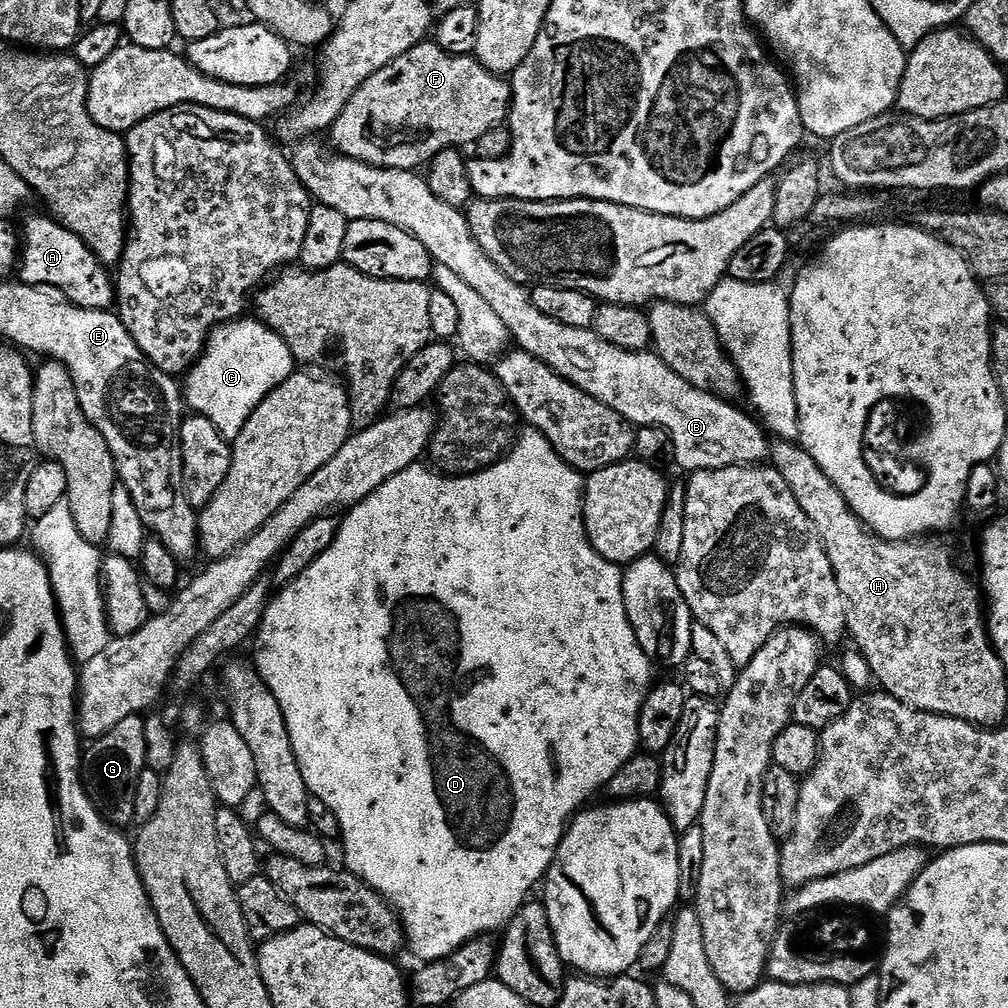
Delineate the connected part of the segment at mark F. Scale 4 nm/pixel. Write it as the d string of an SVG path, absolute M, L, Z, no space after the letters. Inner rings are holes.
M421 42L415 44L409 52L402 54L394 62L390 62L384 69L378 70L373 76L367 77L360 89L348 100L348 104L340 111L340 116L335 120L330 129L331 143L335 151L341 156L348 156L352 160L361 160L363 164L373 164L375 168L393 168L399 172L411 172L428 166L440 151L447 148L459 149L462 144L475 145L490 130L501 127L509 119L512 106L512 85L507 79L501 78L497 73L484 67L479 60L472 56L451 56L442 50L435 42Z

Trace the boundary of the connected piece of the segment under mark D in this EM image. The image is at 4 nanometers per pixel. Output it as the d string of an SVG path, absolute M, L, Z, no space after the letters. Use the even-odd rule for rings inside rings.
M528 430L525 433L525 436L523 433L515 441L514 447L503 460L498 461L497 464L491 464L488 468L483 468L480 472L475 472L472 476L441 474L431 467L423 468L423 463L417 462L411 464L406 470L394 474L394 478L390 478L382 486L378 486L374 494L370 494L360 504L351 508L345 515L348 517L343 517L340 532L331 546L304 573L287 585L281 591L284 593L280 597L277 595L269 603L268 609L264 612L264 620L260 623L260 630L254 637L254 645L256 644L254 667L264 679L264 685L274 694L274 698L278 698L278 706L286 718L292 749L298 766L302 770L302 778L306 782L309 793L315 799L317 796L336 815L336 820L340 823L340 832L344 835L344 860L348 863L345 864L347 871L364 881L374 891L379 892L396 909L404 925L407 951L412 951L420 962L447 960L468 941L483 937L485 934L492 934L488 932L494 931L495 928L503 929L514 913L529 899L528 891L536 883L539 885L545 879L548 867L551 866L552 859L556 857L565 831L570 821L577 815L578 809L587 805L589 803L587 800L599 788L601 791L610 782L610 778L614 778L614 774L618 774L618 770L626 766L629 758L637 755L640 748L638 718L644 700L654 684L653 661L649 660L642 650L624 605L624 572L617 565L599 556L591 541L588 540L588 530L584 525L585 477L560 457L552 443L542 433L535 430Z

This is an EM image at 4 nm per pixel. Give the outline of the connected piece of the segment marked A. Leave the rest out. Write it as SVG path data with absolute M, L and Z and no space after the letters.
M43 215L30 217L24 224L24 232L22 228L19 283L55 290L68 303L75 304L78 308L111 309L117 303L117 298L116 285L109 269L101 264L82 242L82 238L78 238L78 234L63 228L51 215Z

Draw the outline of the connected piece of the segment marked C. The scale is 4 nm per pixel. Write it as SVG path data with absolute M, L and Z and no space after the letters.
M237 318L227 324L220 325L211 336L208 337L204 355L192 365L187 373L188 388L186 384L186 404L195 415L205 416L213 426L229 442L235 442L242 426L250 418L250 414L267 396L274 391L294 371L292 352L288 344L277 332L271 332L259 319Z

